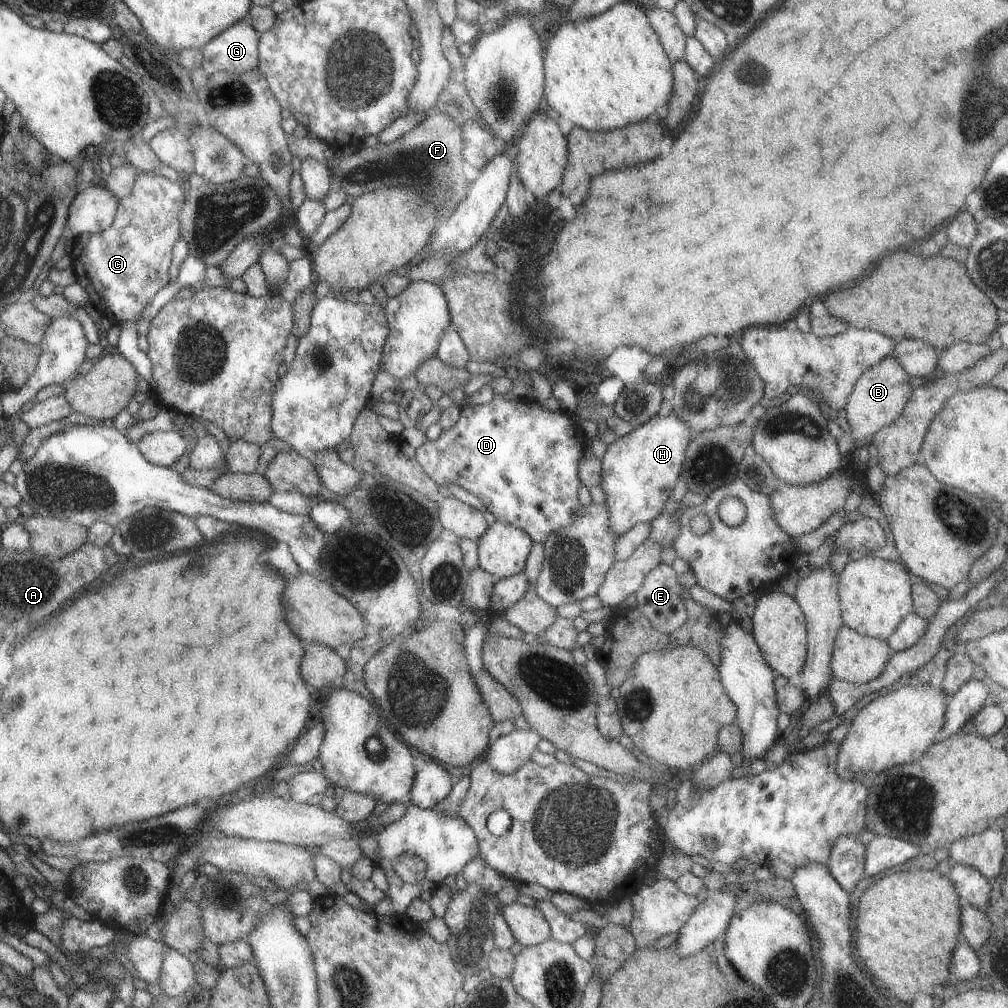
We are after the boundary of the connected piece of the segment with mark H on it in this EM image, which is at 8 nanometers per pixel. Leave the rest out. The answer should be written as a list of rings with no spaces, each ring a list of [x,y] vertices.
[[[672,410],[668,416],[656,414],[648,422],[635,426],[630,434],[619,437],[618,440],[608,445],[601,458],[602,460],[602,488],[606,492],[606,506],[608,506],[608,526],[614,536],[628,532],[632,526],[640,522],[652,522],[661,513],[669,500],[670,493],[680,479],[685,462],[685,450],[692,440],[690,426],[676,416]]]

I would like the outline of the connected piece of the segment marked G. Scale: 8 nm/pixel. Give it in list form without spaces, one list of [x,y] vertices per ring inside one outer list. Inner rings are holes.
[[[247,18],[232,24],[202,47],[201,67],[208,77],[222,70],[243,74],[257,68],[260,36]]]

